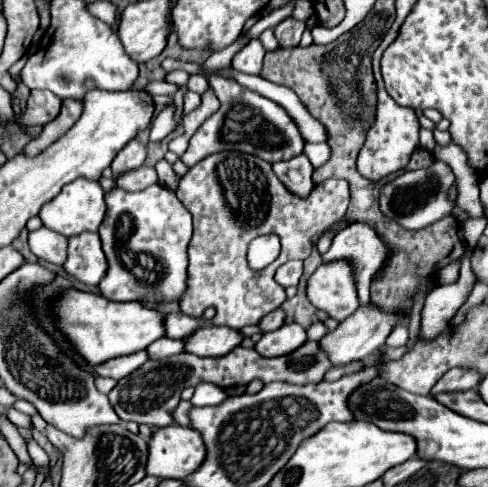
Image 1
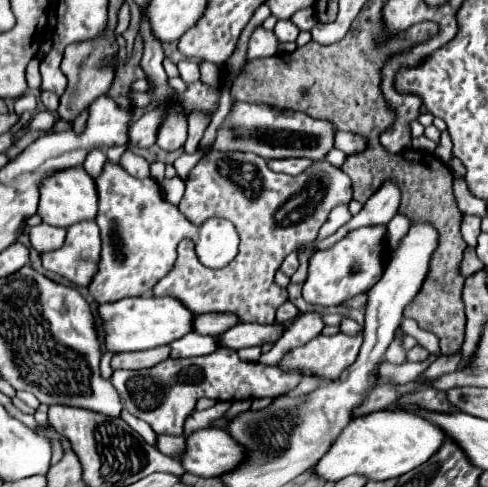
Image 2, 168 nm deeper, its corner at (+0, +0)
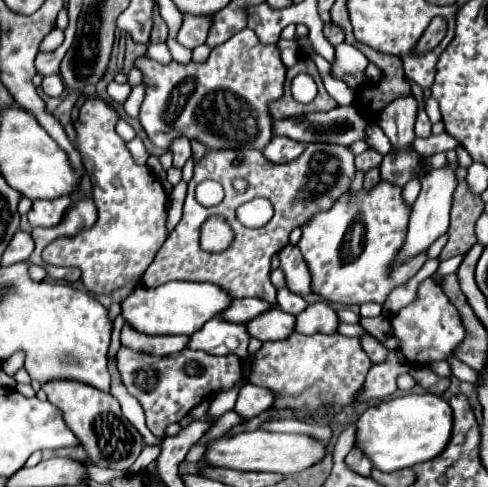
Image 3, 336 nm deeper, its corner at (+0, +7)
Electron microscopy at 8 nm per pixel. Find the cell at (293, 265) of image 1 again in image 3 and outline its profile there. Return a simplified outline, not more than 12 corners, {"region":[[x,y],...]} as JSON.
{"region":[[296,245],[280,253],[288,289],[310,291],[310,273]]}

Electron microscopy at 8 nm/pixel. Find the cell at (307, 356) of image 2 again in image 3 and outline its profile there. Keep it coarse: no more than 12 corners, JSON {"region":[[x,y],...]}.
{"region":[[292,333],[254,355],[272,407],[332,417],[372,361],[356,337]]}

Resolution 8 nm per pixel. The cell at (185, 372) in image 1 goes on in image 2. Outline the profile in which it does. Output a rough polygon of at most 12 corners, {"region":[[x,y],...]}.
{"region":[[220,348],[110,380],[130,414],[180,436],[198,398],[274,398],[302,376]]}

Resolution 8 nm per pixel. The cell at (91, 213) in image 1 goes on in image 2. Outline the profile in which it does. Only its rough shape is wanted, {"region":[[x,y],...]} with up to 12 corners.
{"region":[[84,168],[40,184],[38,214],[68,228],[92,220],[98,192]]}

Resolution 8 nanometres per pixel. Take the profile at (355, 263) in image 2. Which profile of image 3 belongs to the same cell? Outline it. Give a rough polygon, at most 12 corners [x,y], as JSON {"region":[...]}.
{"region":[[378,183],[302,227],[312,291],[384,303],[426,261],[392,269],[410,207]]}

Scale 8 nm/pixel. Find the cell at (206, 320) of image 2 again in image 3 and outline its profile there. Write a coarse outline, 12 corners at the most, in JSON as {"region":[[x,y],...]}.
{"region":[[234,299],[220,317],[248,323],[270,305],[258,299]]}

